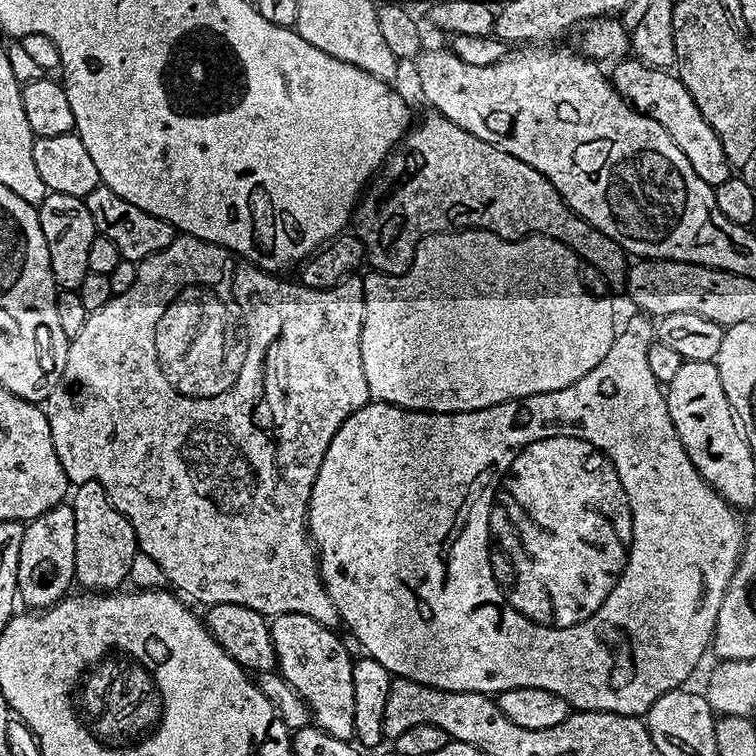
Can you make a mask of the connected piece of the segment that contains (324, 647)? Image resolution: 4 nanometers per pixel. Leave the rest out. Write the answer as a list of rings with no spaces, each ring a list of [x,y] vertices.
[[[291,612],[271,617],[270,627],[279,675],[284,675],[285,682],[308,703],[309,710],[316,715],[315,727],[339,740],[351,741],[354,736],[354,656],[348,653],[347,646],[335,636],[333,629],[306,614]]]

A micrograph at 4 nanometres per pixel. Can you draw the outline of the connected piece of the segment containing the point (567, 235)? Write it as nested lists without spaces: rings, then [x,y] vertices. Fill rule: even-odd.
[[[428,110],[421,118],[420,124],[413,123],[404,139],[412,144],[412,152],[424,152],[424,172],[416,172],[412,180],[404,180],[408,188],[392,200],[392,204],[384,204],[388,208],[388,216],[384,212],[372,212],[372,204],[368,204],[368,232],[372,228],[380,228],[376,236],[364,236],[360,241],[364,244],[364,254],[367,263],[373,264],[377,273],[386,276],[401,276],[410,267],[410,257],[416,250],[416,245],[426,236],[436,232],[453,230],[479,230],[492,232],[503,240],[522,240],[525,236],[548,236],[563,244],[574,246],[574,251],[581,261],[584,260],[596,272],[601,272],[612,284],[623,285],[630,267],[629,253],[624,251],[614,238],[602,234],[594,226],[580,219],[571,206],[558,194],[556,187],[550,183],[534,166],[506,154],[498,146],[490,142],[482,142],[482,138],[474,138],[466,130],[462,130],[454,122],[450,122],[441,112]]]

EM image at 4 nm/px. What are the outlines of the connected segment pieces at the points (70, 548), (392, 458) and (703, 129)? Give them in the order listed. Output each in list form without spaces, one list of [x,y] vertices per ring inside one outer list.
[[[65,502],[38,514],[38,518],[24,524],[22,534],[22,550],[18,554],[18,582],[16,590],[21,601],[29,604],[29,609],[43,610],[69,595],[76,578],[76,563],[74,562],[74,510],[71,503]]]
[[[635,314],[628,320],[628,325],[619,329],[616,341],[610,346],[610,354],[590,370],[578,382],[566,386],[562,390],[554,390],[546,394],[534,394],[517,400],[507,400],[489,408],[479,408],[473,412],[416,412],[413,408],[399,408],[381,400],[372,400],[354,410],[342,422],[338,434],[330,442],[326,450],[326,458],[322,458],[322,466],[318,466],[318,478],[314,478],[314,490],[308,503],[308,535],[318,553],[320,581],[324,584],[326,594],[330,594],[330,602],[340,615],[340,624],[352,631],[352,636],[365,648],[367,655],[377,660],[393,677],[405,680],[417,680],[420,684],[428,684],[432,688],[441,688],[447,692],[482,692],[499,694],[518,686],[538,686],[542,690],[550,690],[561,696],[573,709],[581,712],[613,712],[627,716],[643,717],[650,706],[663,692],[681,687],[684,679],[695,670],[709,651],[712,633],[716,631],[718,610],[722,606],[722,598],[728,589],[730,578],[740,560],[740,554],[746,539],[746,528],[740,525],[737,513],[731,504],[727,504],[712,485],[706,483],[698,474],[694,462],[686,454],[678,434],[674,430],[674,422],[670,422],[668,402],[665,389],[650,374],[650,362],[646,362],[648,347],[654,339],[654,324],[647,315]]]
[[[624,58],[610,72],[610,83],[625,100],[629,101],[637,112],[644,113],[654,122],[658,122],[670,134],[670,138],[686,154],[686,162],[694,166],[694,174],[702,178],[702,182],[718,185],[726,182],[733,175],[732,164],[726,158],[726,150],[722,150],[722,142],[718,134],[702,118],[702,110],[694,106],[694,98],[682,86],[679,76],[662,68],[651,68],[635,58]]]

